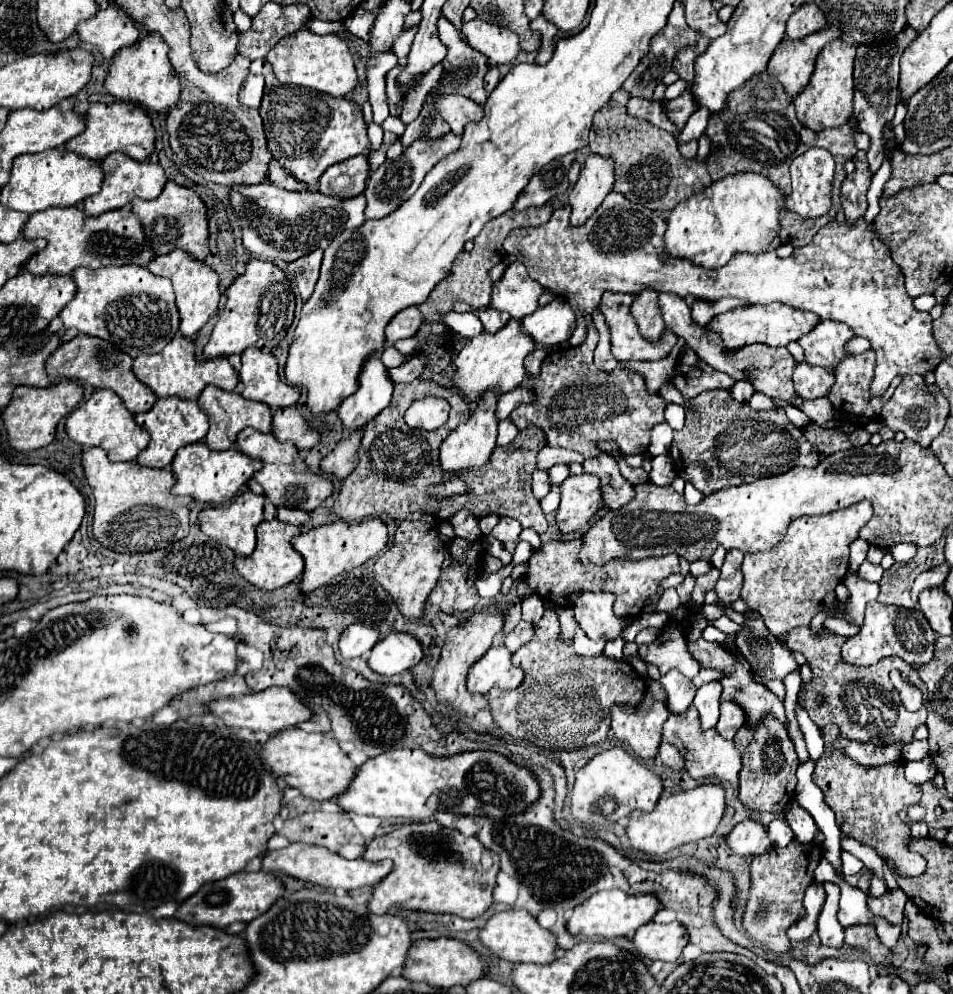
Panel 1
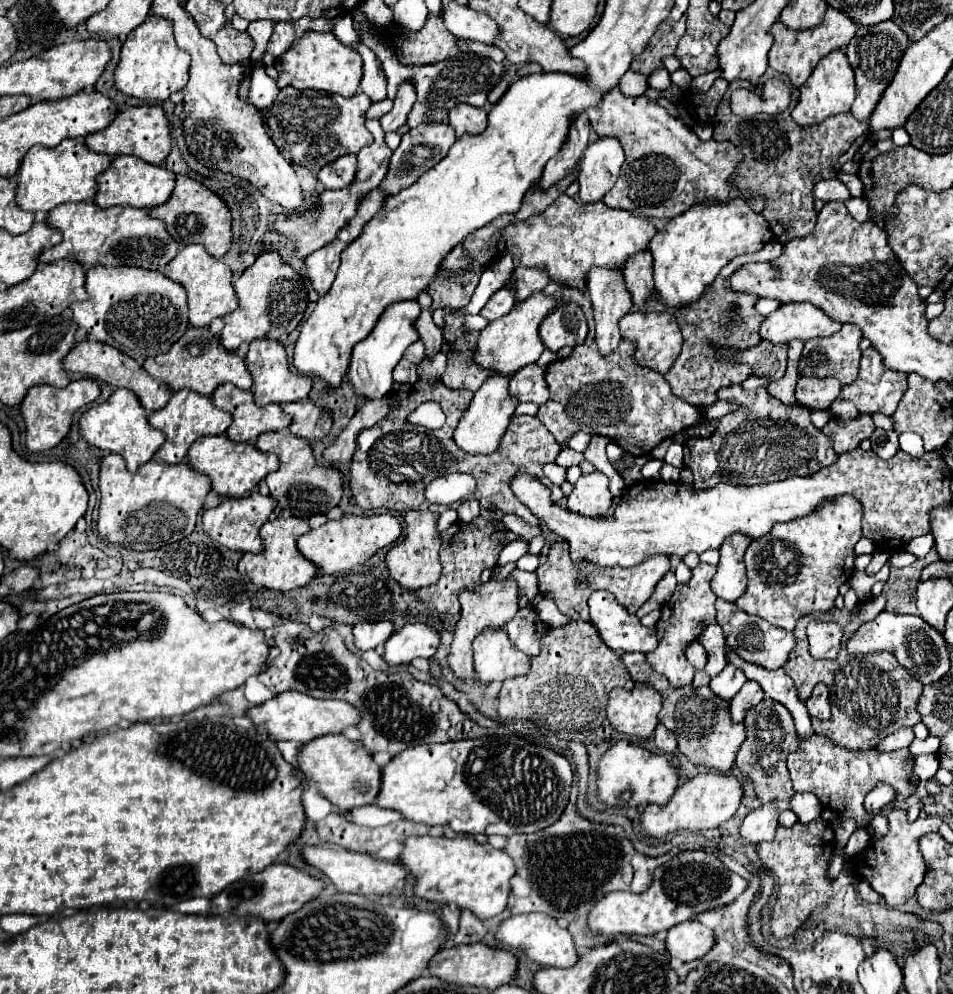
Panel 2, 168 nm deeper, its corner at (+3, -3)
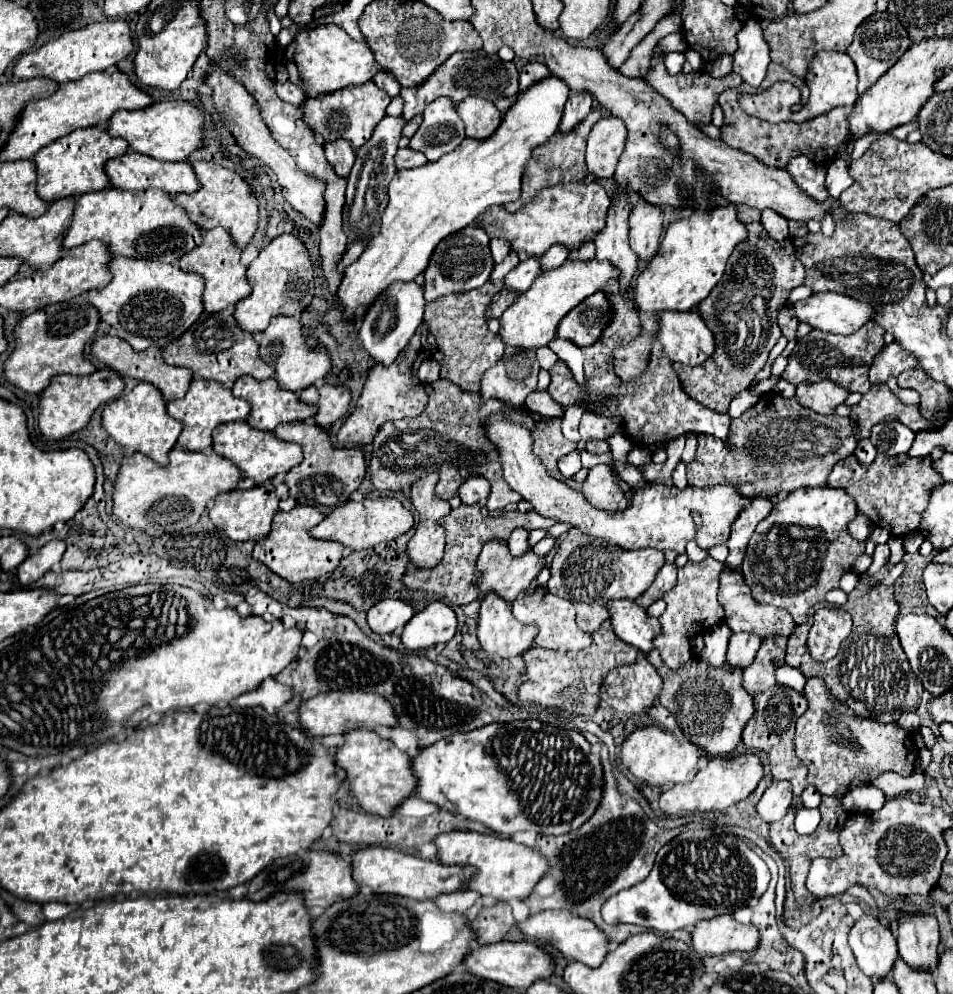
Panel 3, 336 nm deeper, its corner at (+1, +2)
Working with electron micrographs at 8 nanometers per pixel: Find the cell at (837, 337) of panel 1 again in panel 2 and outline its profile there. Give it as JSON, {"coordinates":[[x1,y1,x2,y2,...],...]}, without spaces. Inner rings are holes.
{"coordinates":[[843,323,841,331,833,333,831,337,815,337,811,341,805,341,805,349,799,361,799,373,807,377,835,377,843,385,855,381,861,359,859,341,861,341,861,331,851,323]]}

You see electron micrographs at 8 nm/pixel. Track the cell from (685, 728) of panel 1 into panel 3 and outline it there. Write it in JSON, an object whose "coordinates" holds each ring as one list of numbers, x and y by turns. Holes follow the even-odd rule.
{"coordinates":[[657,650,647,654,647,660,655,666,659,676,663,678,663,688,659,692,659,702,669,708,683,730,683,734,699,744,709,756,727,756,735,750,741,740,741,732,745,724,755,714,753,696,743,688,741,668,731,668,727,662,723,666,711,666,701,658,693,658,681,668,671,670]]}

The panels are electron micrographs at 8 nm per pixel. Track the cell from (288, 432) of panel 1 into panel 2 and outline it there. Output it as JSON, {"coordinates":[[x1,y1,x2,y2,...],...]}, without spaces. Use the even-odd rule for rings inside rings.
{"coordinates":[[295,401,295,403,287,403,283,405,283,411,291,417,291,425,289,425,289,433,293,433,295,437,307,439,309,443,321,439,327,435,327,421,329,421,329,429,331,429,331,413,323,413,323,409,315,407,311,401]]}

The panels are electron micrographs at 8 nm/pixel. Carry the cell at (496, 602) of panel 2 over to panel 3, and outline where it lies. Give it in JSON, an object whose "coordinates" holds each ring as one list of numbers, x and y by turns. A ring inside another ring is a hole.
{"coordinates":[[505,540,485,542,485,546,479,554,479,568,483,572,481,584,479,584,479,600,481,600,481,596,485,596,485,592,497,592,497,594,501,594,503,600,507,600,511,604,517,598,517,594,521,594,525,588,529,588,531,580,543,570,543,566,545,566,545,558,537,556,533,552,533,548,529,548,523,556,513,556,509,552,509,546]]}

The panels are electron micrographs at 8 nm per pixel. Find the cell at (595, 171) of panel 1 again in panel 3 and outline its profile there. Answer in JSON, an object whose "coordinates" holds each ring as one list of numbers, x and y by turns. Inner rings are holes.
{"coordinates":[[603,116,595,122,587,140,587,168,599,178,615,174,621,152,625,150,627,128,617,116]]}

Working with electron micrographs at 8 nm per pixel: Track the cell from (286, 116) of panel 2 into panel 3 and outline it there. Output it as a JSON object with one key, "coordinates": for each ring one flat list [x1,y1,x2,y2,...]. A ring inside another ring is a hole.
{"coordinates":[[369,80,365,84,351,84,343,90,319,98,309,98,301,108,305,110,305,122,315,130,317,138,325,138,325,142,329,142,331,138,347,138,351,140,353,148,361,148,371,138,377,122,385,118,385,108,389,106,389,102,391,96,379,90,373,80]]}

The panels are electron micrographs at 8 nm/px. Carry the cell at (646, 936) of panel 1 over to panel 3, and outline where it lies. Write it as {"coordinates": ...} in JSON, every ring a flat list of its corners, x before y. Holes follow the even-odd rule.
{"coordinates":[[717,916,713,920,703,920,693,930,693,948,699,954,725,954,725,952,755,952,759,948,759,930,753,924,739,924,731,916]]}

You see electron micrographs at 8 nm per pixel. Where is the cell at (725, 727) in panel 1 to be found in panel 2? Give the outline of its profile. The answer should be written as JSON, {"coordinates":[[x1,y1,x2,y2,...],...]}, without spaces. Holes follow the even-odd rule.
{"coordinates":[[747,681,737,695,729,701,729,713,733,723,741,723,745,719,745,713,755,707,763,699,763,689,755,681]]}

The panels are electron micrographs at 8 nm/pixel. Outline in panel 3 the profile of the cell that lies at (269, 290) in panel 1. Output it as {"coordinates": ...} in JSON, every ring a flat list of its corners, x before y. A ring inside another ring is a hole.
{"coordinates":[[285,232,275,240,271,240,261,250,261,254,249,264,247,280,253,292,245,300,237,302,235,316,241,328,245,328,245,332,251,332,251,334,269,326,271,318,279,312,285,316,299,318,313,298,313,264,305,244,295,234]]}

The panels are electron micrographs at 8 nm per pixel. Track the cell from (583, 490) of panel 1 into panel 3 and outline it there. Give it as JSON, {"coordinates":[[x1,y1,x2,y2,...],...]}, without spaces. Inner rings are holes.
{"coordinates":[[603,464,589,470,587,480,583,482,583,494,595,508,601,508,601,510,619,512,619,510,625,510,629,504,623,490,613,480,611,468]]}

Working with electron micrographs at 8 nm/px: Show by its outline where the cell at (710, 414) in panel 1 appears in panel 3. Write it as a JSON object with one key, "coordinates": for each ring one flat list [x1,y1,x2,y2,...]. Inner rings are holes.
{"coordinates":[[765,394,759,398,759,402,755,406,751,406,749,410,745,410,741,414,741,418,733,420,731,422,731,448,725,448,725,444,721,444,721,440,713,438,713,436,705,436,701,434,699,436,699,448,697,448,697,456,691,464,687,464,687,480,691,486,695,488,707,488,707,486,717,486,717,484,729,484,729,486,735,486,741,496,761,496,761,494,789,494,793,492,795,488,801,488,801,486,823,486,827,484,827,478,833,470,833,466,841,460,845,460,849,454,855,452,855,436,853,436,853,426,851,426,851,420,849,418,843,418,843,416,817,416,815,412,809,412,807,408,801,408,801,404,795,400,795,398,783,398,779,394]]}

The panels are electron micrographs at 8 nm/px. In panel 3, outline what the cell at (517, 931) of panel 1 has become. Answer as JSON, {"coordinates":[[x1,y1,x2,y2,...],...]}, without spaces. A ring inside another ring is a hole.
{"coordinates":[[543,910,539,914,529,916,525,922,517,924,521,932,533,940,545,940,547,944,555,946,559,952,563,952,565,958,569,960,579,960,591,968,597,968,601,960,609,954,609,938,603,930,599,930,591,920,573,916,567,910]]}

